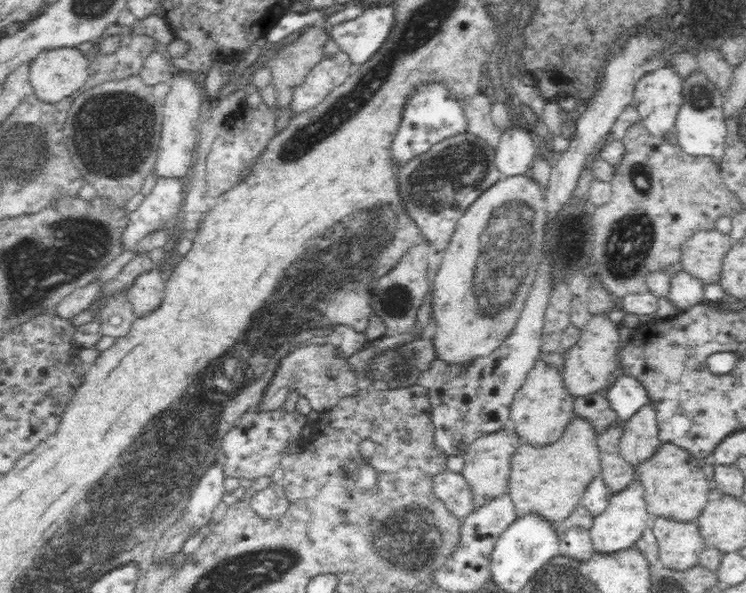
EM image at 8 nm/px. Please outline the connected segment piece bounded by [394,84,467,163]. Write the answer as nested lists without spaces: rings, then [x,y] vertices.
[[[430,84],[418,88],[418,92],[412,96],[401,124],[401,130],[394,142],[394,157],[404,163],[414,155],[425,151],[432,143],[453,135],[458,131],[466,131],[466,119],[462,112],[462,104],[453,100],[439,84]]]

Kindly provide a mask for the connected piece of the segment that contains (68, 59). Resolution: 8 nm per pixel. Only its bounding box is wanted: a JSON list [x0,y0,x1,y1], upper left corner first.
[30,47,89,102]

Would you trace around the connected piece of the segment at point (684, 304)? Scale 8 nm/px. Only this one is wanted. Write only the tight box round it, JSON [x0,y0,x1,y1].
[669,271,705,310]

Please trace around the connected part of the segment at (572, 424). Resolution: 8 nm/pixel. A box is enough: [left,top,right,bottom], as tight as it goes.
[509,415,601,522]

